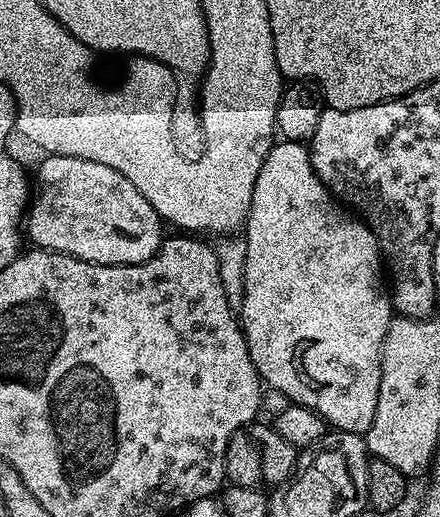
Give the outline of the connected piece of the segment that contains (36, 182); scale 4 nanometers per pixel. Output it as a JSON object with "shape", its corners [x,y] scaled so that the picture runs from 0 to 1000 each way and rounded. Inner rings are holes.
{"shape":[[[107,298],[95,308],[80,340],[75,333],[75,369],[68,373],[57,412],[57,456],[64,466],[73,464],[80,470],[73,474],[82,482],[157,491],[166,499],[184,499],[193,507],[214,511],[325,511],[339,499],[348,499],[348,491],[357,491],[357,484],[375,462],[373,427],[364,426],[357,406],[348,406],[348,398],[339,398],[339,391],[330,391],[330,375],[320,375],[320,368],[311,368],[311,360],[302,360],[302,352],[293,352],[293,344],[284,344],[284,337],[266,337],[266,329],[257,329],[257,321],[230,321],[230,313],[202,313],[193,306]]]}

